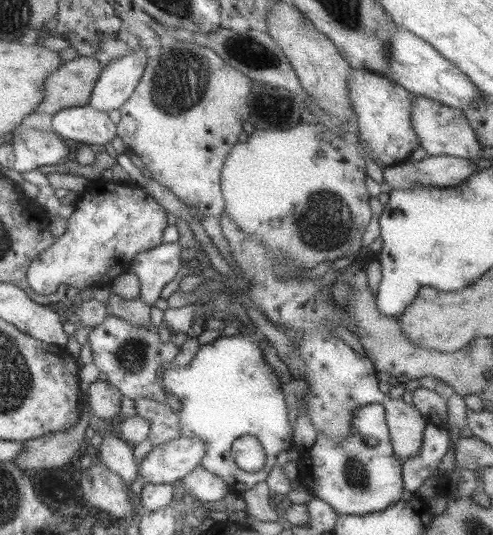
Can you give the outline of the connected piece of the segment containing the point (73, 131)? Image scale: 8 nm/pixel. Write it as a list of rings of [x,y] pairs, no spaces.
[[[88,104],[60,109],[58,112],[53,113],[50,119],[52,130],[62,139],[72,139],[80,141],[82,144],[103,146],[111,142],[112,138],[116,136],[116,124],[108,118],[106,112],[97,111]]]

